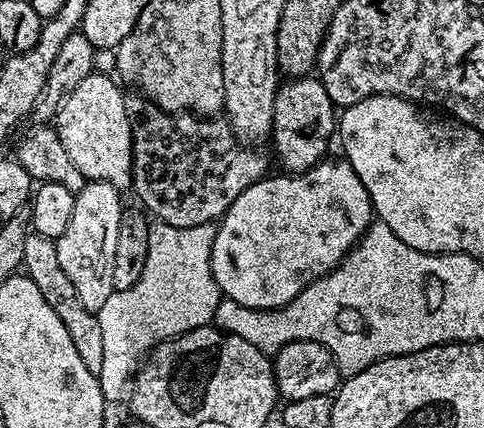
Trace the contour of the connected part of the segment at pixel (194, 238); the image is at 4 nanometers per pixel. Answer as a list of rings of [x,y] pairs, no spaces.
[[[159,220],[153,221],[150,225],[150,248],[146,248],[146,268],[142,268],[142,276],[138,276],[138,284],[134,284],[125,290],[118,290],[112,293],[110,300],[106,300],[106,304],[102,304],[102,308],[98,312],[98,317],[102,326],[108,326],[108,348],[124,348],[130,344],[140,344],[142,340],[146,340],[154,347],[154,340],[164,342],[168,338],[177,338],[180,334],[190,332],[199,326],[207,326],[213,321],[212,317],[216,314],[216,305],[222,302],[220,289],[216,286],[216,282],[212,279],[212,235],[213,227],[209,224],[198,224],[197,226],[178,226],[170,225]]]

